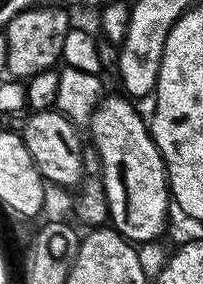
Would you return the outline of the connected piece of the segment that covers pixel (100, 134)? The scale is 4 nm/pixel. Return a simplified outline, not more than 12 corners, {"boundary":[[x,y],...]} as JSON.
{"boundary":[[100,99],[90,131],[111,229],[154,241],[168,172],[145,115]]}

